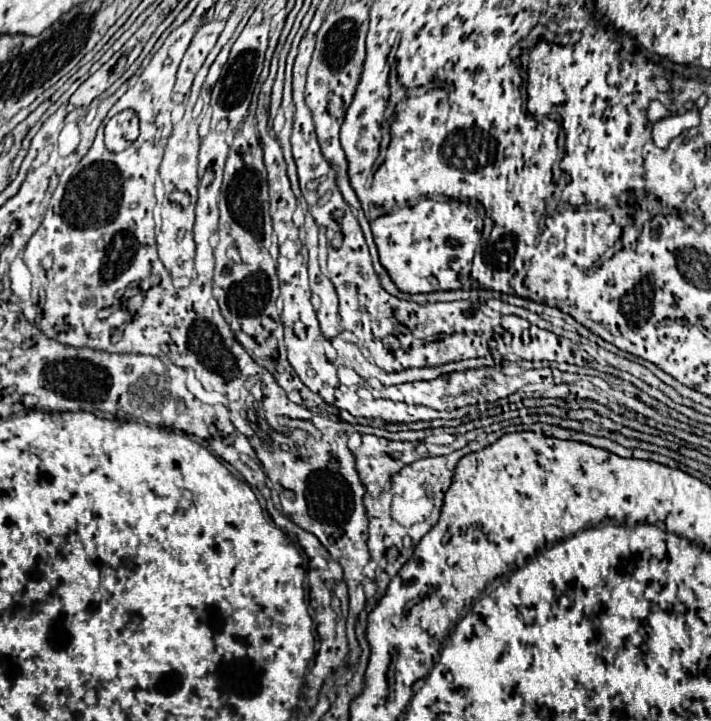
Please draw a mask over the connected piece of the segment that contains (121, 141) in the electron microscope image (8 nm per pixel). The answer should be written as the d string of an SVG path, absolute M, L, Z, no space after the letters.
M122 110L106 124L106 148L112 152L126 150L138 138L138 116L134 110Z

